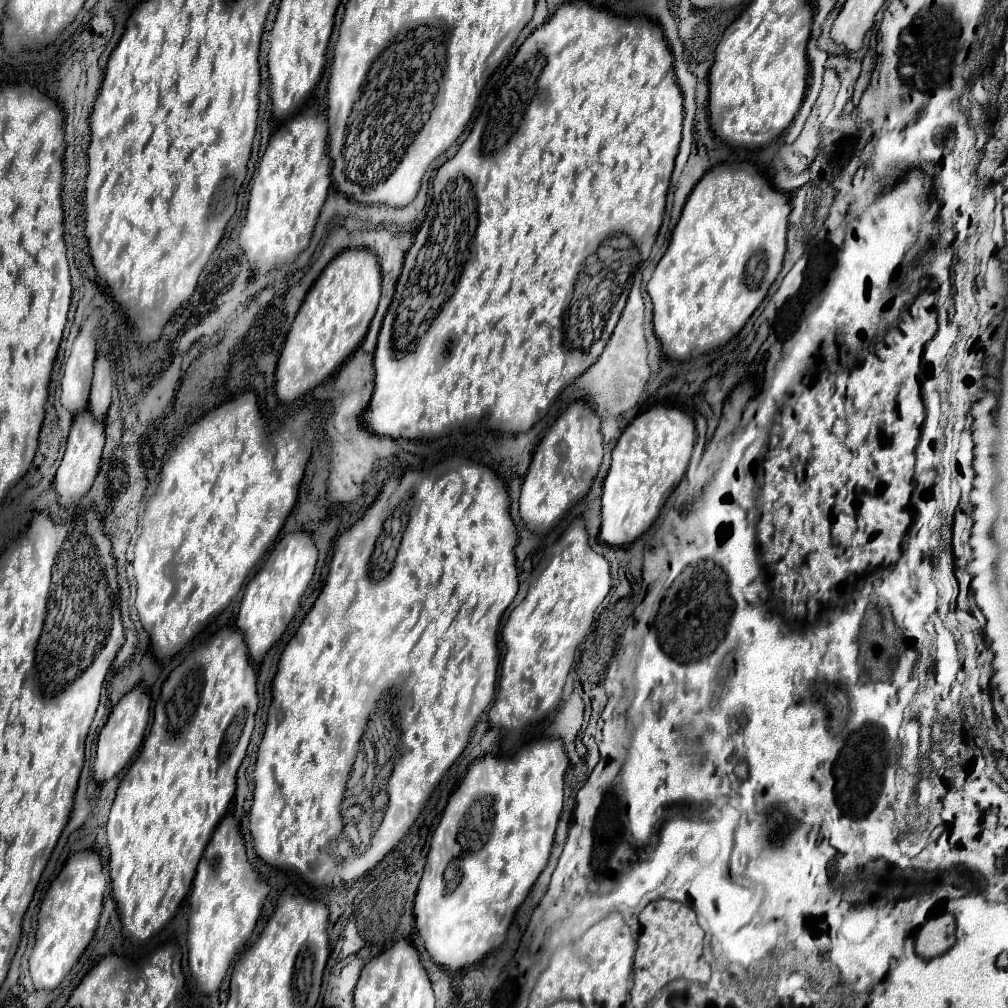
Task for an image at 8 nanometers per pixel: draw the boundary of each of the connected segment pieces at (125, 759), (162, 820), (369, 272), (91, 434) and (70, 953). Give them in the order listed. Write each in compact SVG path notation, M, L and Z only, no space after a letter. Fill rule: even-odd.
M137 685L125 697L121 697L121 701L113 707L113 711L111 711L111 715L109 715L109 719L97 739L97 761L95 761L97 781L113 779L129 763L129 759L137 753L137 749L143 743L145 727L149 721L149 705L151 705L151 699L149 699L145 687Z
M225 627L213 637L215 643L191 651L163 683L153 711L151 731L139 757L133 761L117 789L107 821L113 899L117 901L125 931L141 941L157 933L175 915L179 903L189 893L203 849L233 799L235 775L253 731L259 705L255 687L257 675L249 663L243 633Z
M369 249L341 251L319 275L307 293L283 345L275 393L279 401L291 403L301 393L315 389L357 349L377 311L381 297L381 269Z
M89 409L77 413L75 419L73 419L73 425L71 425L71 431L69 431L63 461L61 461L61 465L57 469L57 475L55 475L55 481L53 481L53 485L59 493L59 503L61 505L71 505L71 503L79 501L91 489L91 485L97 477L97 471L99 471L103 443L105 443L105 425L103 425L103 421L97 421L97 417L93 417L93 413L89 413Z
M77 851L71 855L55 877L51 887L45 893L45 899L39 909L39 925L37 925L37 941L33 953L29 957L29 973L35 989L55 989L63 977L77 963L85 947L95 935L97 921L101 915L103 893L107 887L107 879L103 875L101 857L91 851Z

